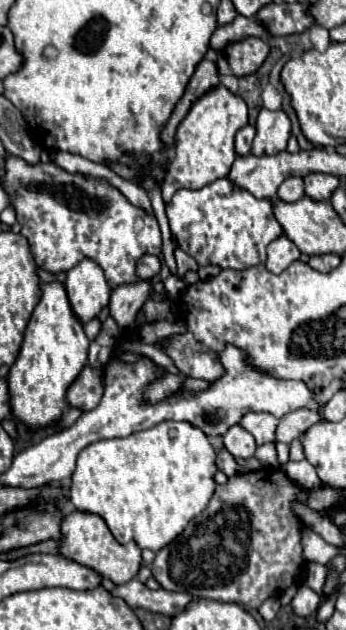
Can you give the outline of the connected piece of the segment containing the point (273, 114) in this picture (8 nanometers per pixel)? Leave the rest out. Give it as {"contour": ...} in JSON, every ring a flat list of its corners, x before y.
{"contour":[[260,109,256,119,256,137,252,145,254,155,276,155,286,149,290,137,290,119,284,111]]}

